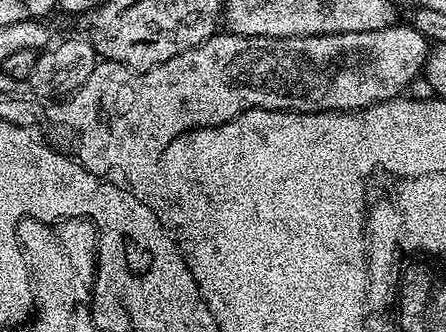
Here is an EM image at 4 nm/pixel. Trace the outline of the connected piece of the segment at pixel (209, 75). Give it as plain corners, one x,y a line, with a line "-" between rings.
399,22
390,28
382,28
381,30
369,30
368,32
350,32
349,34
325,34
324,36
290,36
289,38
273,38
272,36
232,36
230,34
216,34
210,36
207,41
205,41
201,46
197,46
193,50
185,50
185,54
177,54
177,58
169,58
169,62
161,62
161,66
157,66
153,70
148,72
134,72
131,68
126,68
121,66
117,62
112,60
103,60
102,62
96,63
96,66
89,78
87,78
82,86
77,89
70,96
60,99
58,102
51,102
46,105
47,108
47,120
51,124
56,124
65,135
71,136
71,144
75,147
75,152
73,151
74,159
78,160
85,170
89,170
94,176
102,176
104,178
110,177
112,174
110,172
124,172
127,176
135,176
138,172
147,172
150,168
154,169
158,165
159,160
165,154
165,150
169,146
169,142
173,142
181,134
186,132
192,132
195,128
216,128
218,124
224,124
229,122
233,118
237,118
245,110
250,108
273,108
276,110
286,110
289,112
358,112
362,109
373,106
374,104
380,104
386,100
393,99
394,96
402,96
408,91
407,87
414,82
415,79
420,79
421,73
423,71
424,64
427,63
427,54
429,51
429,42
425,37
422,36
417,29
408,26
406,23

